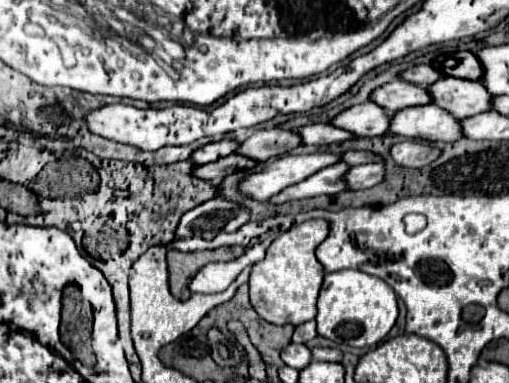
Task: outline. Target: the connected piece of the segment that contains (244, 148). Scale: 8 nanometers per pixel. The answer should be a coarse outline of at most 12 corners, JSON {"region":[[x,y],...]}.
{"region":[[260,129],[234,153],[254,159],[282,155],[298,145],[292,131]]}

